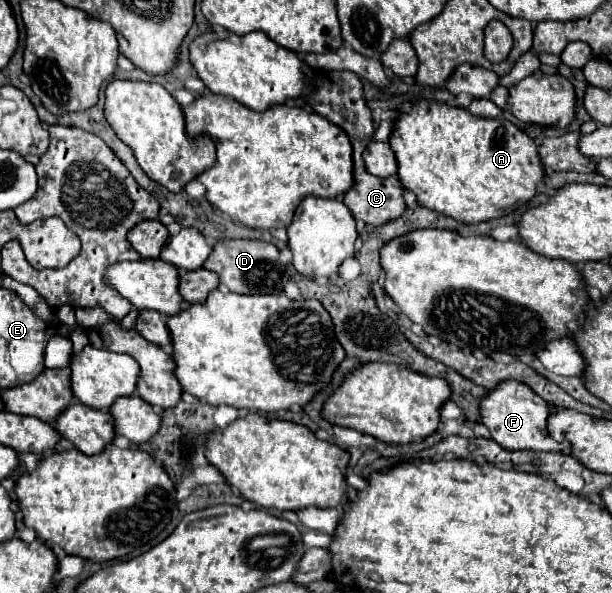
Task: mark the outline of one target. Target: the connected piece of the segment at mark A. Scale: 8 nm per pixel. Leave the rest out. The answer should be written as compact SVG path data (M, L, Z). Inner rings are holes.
M435 100L415 102L411 112L399 114L389 142L399 162L397 176L401 184L417 196L417 202L463 224L497 220L505 216L505 210L523 208L537 194L537 186L545 180L545 170L537 144L515 124L503 118L477 118L465 112L465 108L447 106Z

